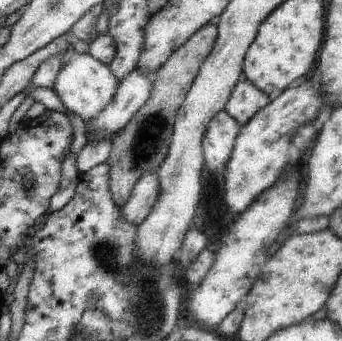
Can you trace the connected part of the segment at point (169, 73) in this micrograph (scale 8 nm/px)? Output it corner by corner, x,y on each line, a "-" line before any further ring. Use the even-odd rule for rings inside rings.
216,21
203,26
189,40
177,49
173,56
161,66
155,74
153,92
149,102
131,118
131,122
114,136
113,152
107,164
111,166
111,194
113,202
123,208
132,197
136,184
145,174
158,171
169,156
172,136
176,128
176,116
181,106
184,105
188,92
199,76
201,67
212,53
218,37

